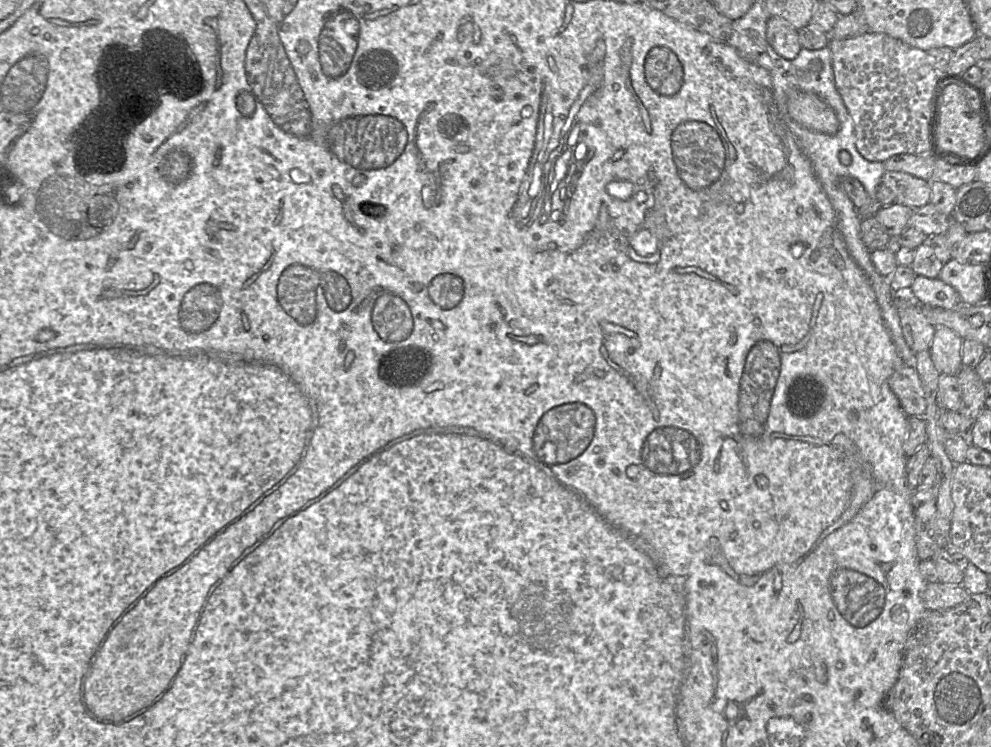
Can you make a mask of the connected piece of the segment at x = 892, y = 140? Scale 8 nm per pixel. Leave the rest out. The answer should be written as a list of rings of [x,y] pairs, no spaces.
[[[867,32],[857,37],[844,40],[829,40],[829,48],[832,53],[832,68],[835,86],[852,119],[855,133],[855,145],[862,157],[871,162],[883,162],[898,154],[926,154],[928,149],[927,123],[929,118],[929,102],[936,80],[940,75],[932,66],[931,58],[928,56],[927,52],[925,50],[909,46],[901,40],[891,37],[885,33],[873,32]]]

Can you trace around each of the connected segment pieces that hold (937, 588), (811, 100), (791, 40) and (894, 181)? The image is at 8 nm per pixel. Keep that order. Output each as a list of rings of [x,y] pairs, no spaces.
[[[927,582],[922,599],[926,609],[940,610],[955,607],[969,596],[970,593],[961,584]]]
[[[790,91],[787,109],[796,123],[809,130],[830,136],[839,130],[839,120],[835,111],[813,93]]]
[[[779,16],[768,19],[766,39],[777,54],[788,60],[794,59],[802,48],[798,30]]]
[[[885,171],[881,183],[889,188],[895,203],[918,208],[930,202],[930,182],[905,172]]]

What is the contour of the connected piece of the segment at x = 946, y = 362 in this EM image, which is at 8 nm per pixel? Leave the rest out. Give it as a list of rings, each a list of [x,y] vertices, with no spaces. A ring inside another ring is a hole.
[[[935,327],[929,352],[935,368],[940,374],[956,376],[962,368],[963,339],[947,327]]]

